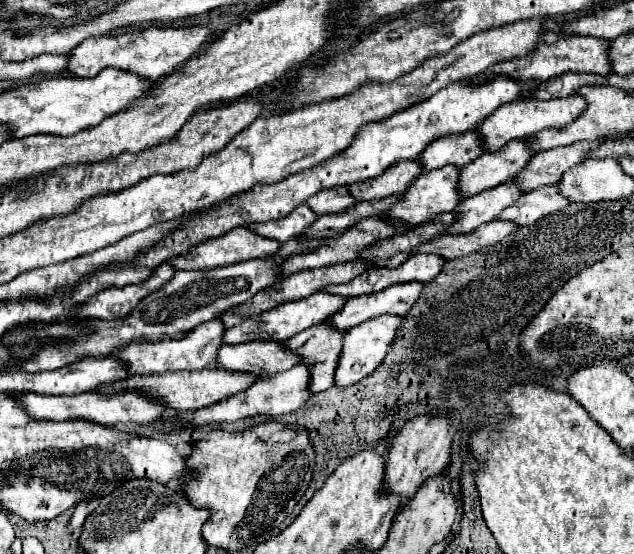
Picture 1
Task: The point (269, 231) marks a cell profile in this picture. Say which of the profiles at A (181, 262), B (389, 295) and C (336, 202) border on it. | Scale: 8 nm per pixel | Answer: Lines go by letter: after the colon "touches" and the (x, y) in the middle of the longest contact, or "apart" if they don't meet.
A: touches (263, 237)
B: apart
C: touches (311, 209)

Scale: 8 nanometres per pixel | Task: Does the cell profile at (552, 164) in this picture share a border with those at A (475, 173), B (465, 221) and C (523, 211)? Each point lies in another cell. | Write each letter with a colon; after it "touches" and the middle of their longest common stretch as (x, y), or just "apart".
A: touches (523, 166)
B: touches (517, 186)
C: touches (538, 188)

